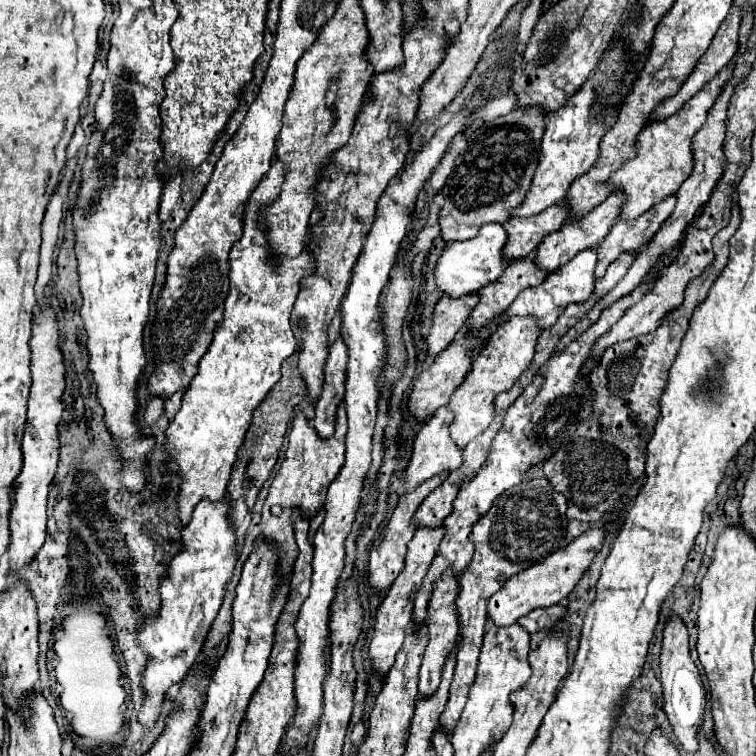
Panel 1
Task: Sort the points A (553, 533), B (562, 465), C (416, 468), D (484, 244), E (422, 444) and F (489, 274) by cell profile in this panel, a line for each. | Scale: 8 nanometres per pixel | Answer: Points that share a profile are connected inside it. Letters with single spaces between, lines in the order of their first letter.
A
B
C E
D F

